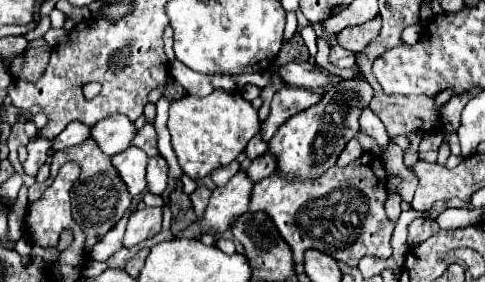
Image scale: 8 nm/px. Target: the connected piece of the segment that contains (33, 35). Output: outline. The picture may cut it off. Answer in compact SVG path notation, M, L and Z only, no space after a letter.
M40 16L40 20L36 22L36 28L34 28L32 32L28 32L24 38L26 38L28 42L32 42L32 40L36 40L36 38L42 38L48 28L50 28L50 16Z

